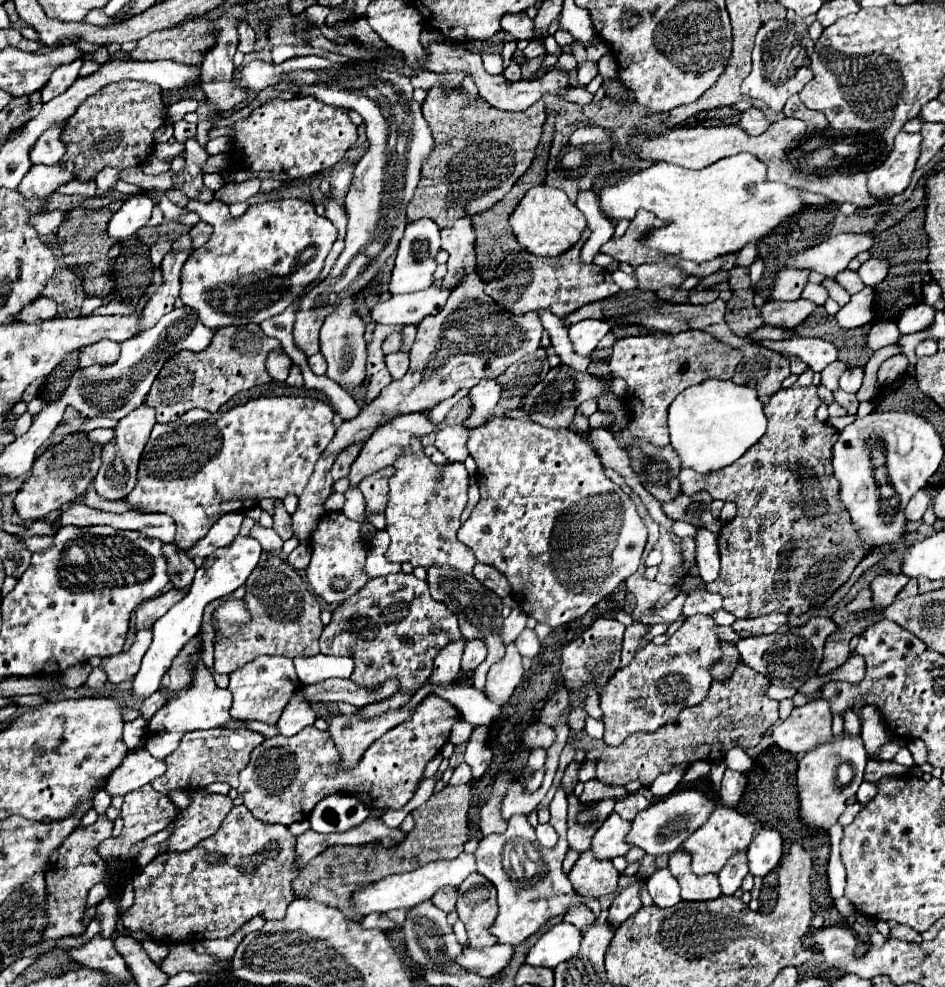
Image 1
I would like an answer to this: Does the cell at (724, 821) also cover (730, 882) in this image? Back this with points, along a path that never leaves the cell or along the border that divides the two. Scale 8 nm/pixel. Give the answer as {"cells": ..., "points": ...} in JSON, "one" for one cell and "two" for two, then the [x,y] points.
{"cells":"two","points":[[718,874],[719,871],[721,871],[721,869],[725,866],[725,863],[729,860],[729,857],[732,857],[735,853],[738,852],[747,852]]}

